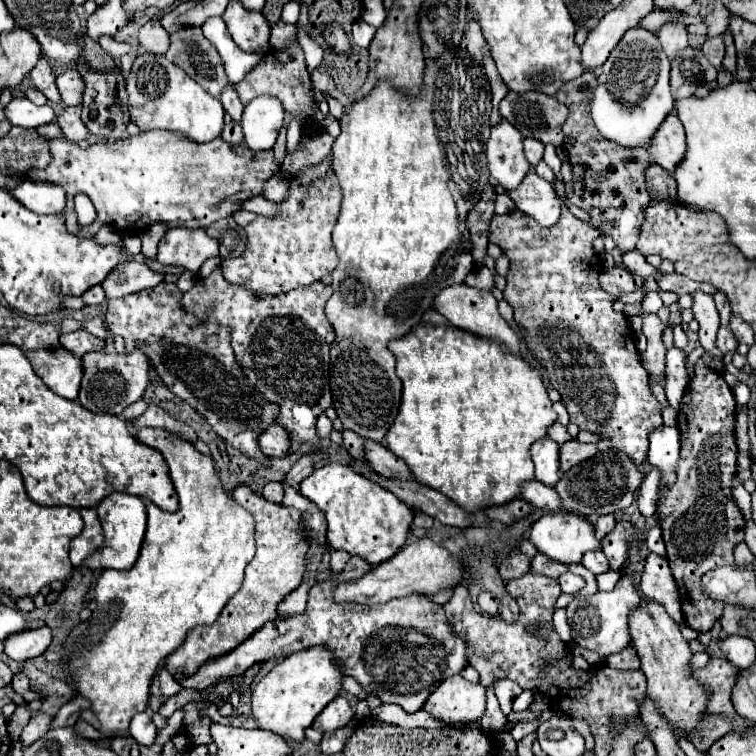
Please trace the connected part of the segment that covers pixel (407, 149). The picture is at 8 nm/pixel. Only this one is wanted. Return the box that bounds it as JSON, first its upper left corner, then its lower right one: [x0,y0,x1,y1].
[326,49,492,441]

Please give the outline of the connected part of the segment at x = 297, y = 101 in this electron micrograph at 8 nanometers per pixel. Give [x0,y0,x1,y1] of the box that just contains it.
[234,45,316,117]

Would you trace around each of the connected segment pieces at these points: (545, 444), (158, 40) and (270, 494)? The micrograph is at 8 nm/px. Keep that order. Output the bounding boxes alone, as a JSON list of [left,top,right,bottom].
[[530,437,562,487],[138,17,170,55],[262,481,284,503]]

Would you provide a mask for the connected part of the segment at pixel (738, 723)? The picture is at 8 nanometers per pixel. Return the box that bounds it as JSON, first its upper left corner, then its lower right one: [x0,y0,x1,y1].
[694,657,748,733]

